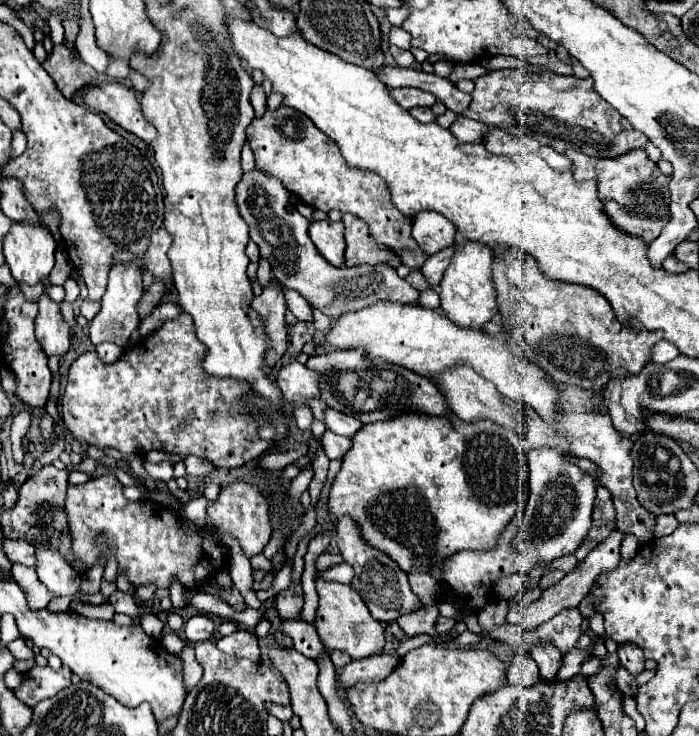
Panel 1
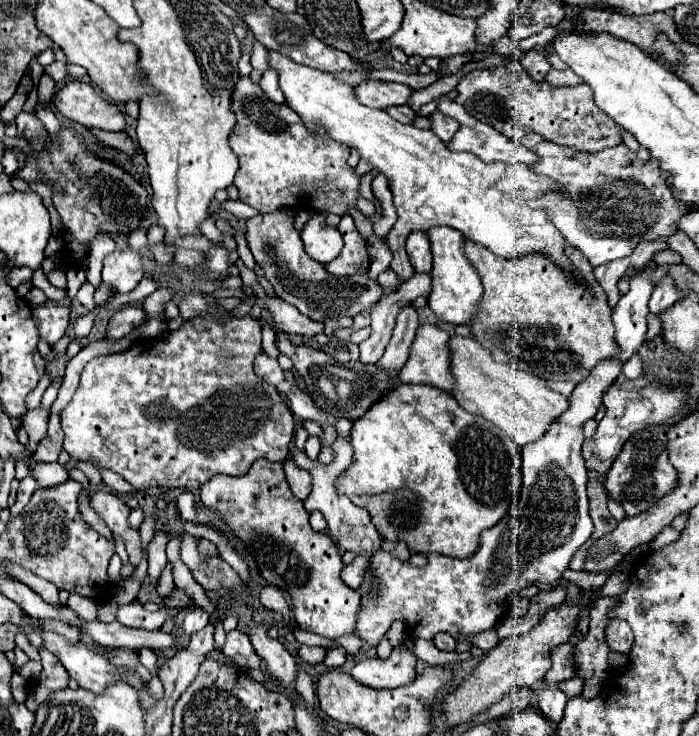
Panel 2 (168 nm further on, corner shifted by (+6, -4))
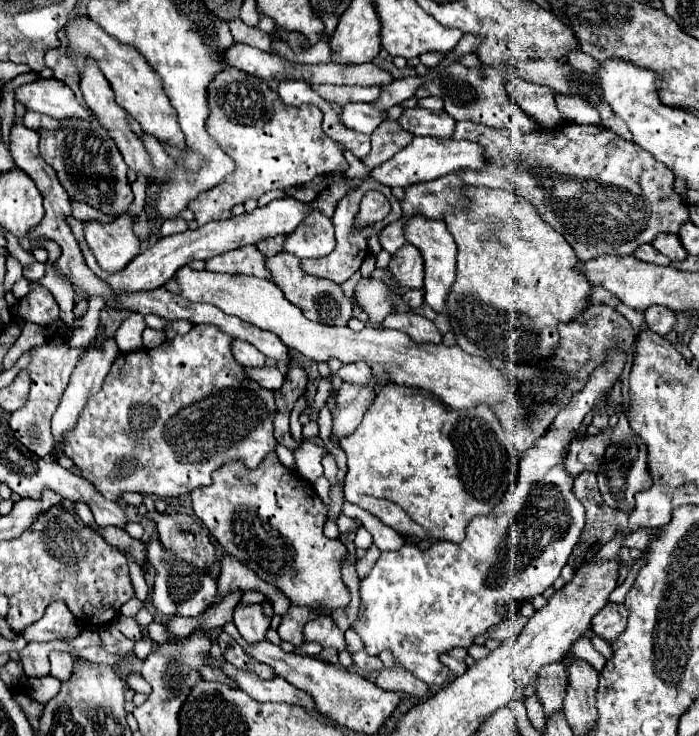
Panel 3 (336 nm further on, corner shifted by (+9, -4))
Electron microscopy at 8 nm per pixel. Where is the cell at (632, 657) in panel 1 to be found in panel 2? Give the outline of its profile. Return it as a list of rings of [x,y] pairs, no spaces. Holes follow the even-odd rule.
[[[608,619],[604,633],[606,633],[606,643],[608,643],[608,647],[612,651],[628,655],[634,635],[632,635],[632,631],[630,631],[626,621],[622,621],[622,619]]]

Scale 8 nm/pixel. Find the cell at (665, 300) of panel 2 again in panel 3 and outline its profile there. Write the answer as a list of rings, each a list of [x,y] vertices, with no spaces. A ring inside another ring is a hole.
[[[653,305],[653,307],[645,309],[643,315],[645,315],[647,327],[659,335],[669,333],[675,325],[675,313],[669,311],[667,307],[661,307],[661,305]]]

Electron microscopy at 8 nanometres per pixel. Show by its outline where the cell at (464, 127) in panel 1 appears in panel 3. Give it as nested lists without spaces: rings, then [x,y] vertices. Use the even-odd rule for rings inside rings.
[[[413,107],[403,111],[399,117],[403,129],[413,135],[429,135],[429,137],[451,137],[455,131],[455,119],[445,115],[445,111],[429,111],[421,107]]]

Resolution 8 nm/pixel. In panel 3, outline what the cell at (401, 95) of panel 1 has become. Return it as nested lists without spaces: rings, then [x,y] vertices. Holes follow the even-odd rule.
[[[313,85],[313,89],[327,101],[339,105],[349,103],[373,103],[381,95],[381,87],[361,87],[361,85]]]

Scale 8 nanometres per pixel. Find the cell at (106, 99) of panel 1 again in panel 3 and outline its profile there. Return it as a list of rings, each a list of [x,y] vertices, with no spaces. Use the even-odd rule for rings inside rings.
[[[39,79],[35,83],[23,85],[15,91],[15,99],[27,109],[51,115],[59,121],[63,119],[93,119],[93,113],[85,109],[75,97],[67,83],[57,79]]]

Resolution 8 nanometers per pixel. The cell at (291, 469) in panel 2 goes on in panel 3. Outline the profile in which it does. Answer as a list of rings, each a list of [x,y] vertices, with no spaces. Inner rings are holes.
[[[277,445],[276,453],[279,455],[279,461],[281,461],[287,469],[293,469],[293,471],[295,471],[295,455],[293,455],[293,451],[285,449],[283,445]]]

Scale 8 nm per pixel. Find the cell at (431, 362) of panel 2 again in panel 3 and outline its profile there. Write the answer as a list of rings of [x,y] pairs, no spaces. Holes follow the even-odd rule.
[[[391,313],[391,315],[387,315],[387,319],[381,321],[381,327],[399,329],[417,343],[439,343],[443,339],[433,321],[429,321],[421,315],[415,315],[415,313],[409,313],[409,315]]]

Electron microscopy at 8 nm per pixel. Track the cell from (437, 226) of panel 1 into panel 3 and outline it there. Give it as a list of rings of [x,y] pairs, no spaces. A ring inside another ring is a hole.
[[[403,245],[391,259],[389,271],[393,277],[407,289],[421,289],[423,287],[423,257],[415,249],[415,245]]]

